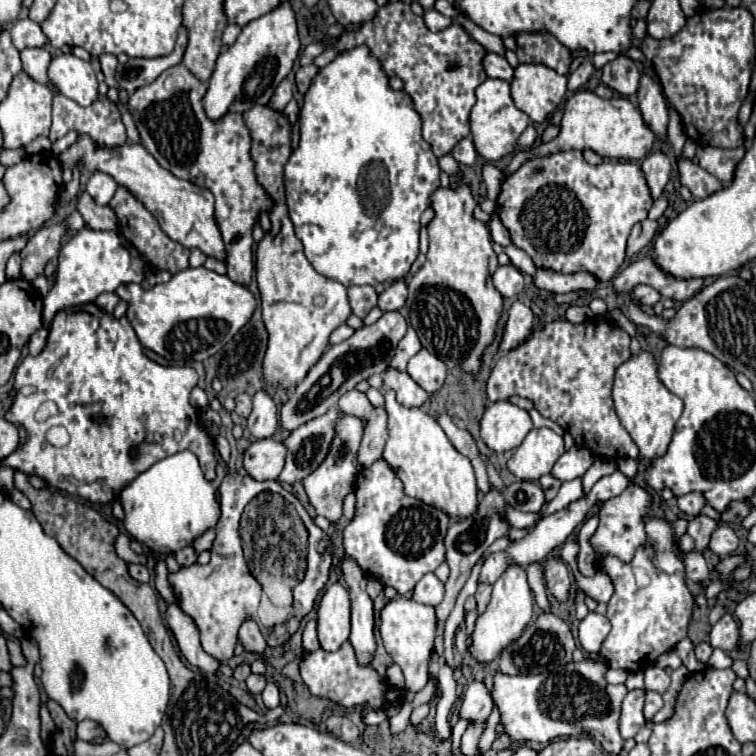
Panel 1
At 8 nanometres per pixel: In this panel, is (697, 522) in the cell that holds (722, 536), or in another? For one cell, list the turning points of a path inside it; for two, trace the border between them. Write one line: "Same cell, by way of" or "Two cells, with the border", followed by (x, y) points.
Two cells, with the border (707, 550), (710, 541), (710, 536), (712, 535), (712, 532), (714, 532), (714, 530), (716, 530), (716, 528), (719, 526), (719, 523)

